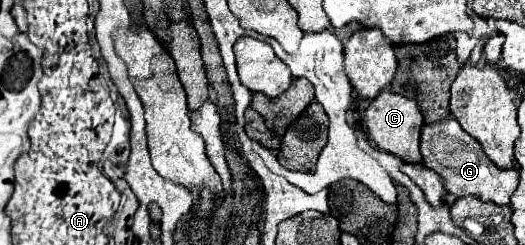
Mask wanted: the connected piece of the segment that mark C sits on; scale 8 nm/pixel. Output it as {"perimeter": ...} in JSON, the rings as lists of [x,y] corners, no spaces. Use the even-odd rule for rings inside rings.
{"perimeter":[[[384,89],[366,109],[364,123],[368,127],[370,139],[384,151],[394,153],[406,163],[422,163],[422,153],[420,153],[420,131],[424,125],[424,117],[420,113],[420,107],[416,101],[406,99],[398,93],[392,93],[390,89]]]}

